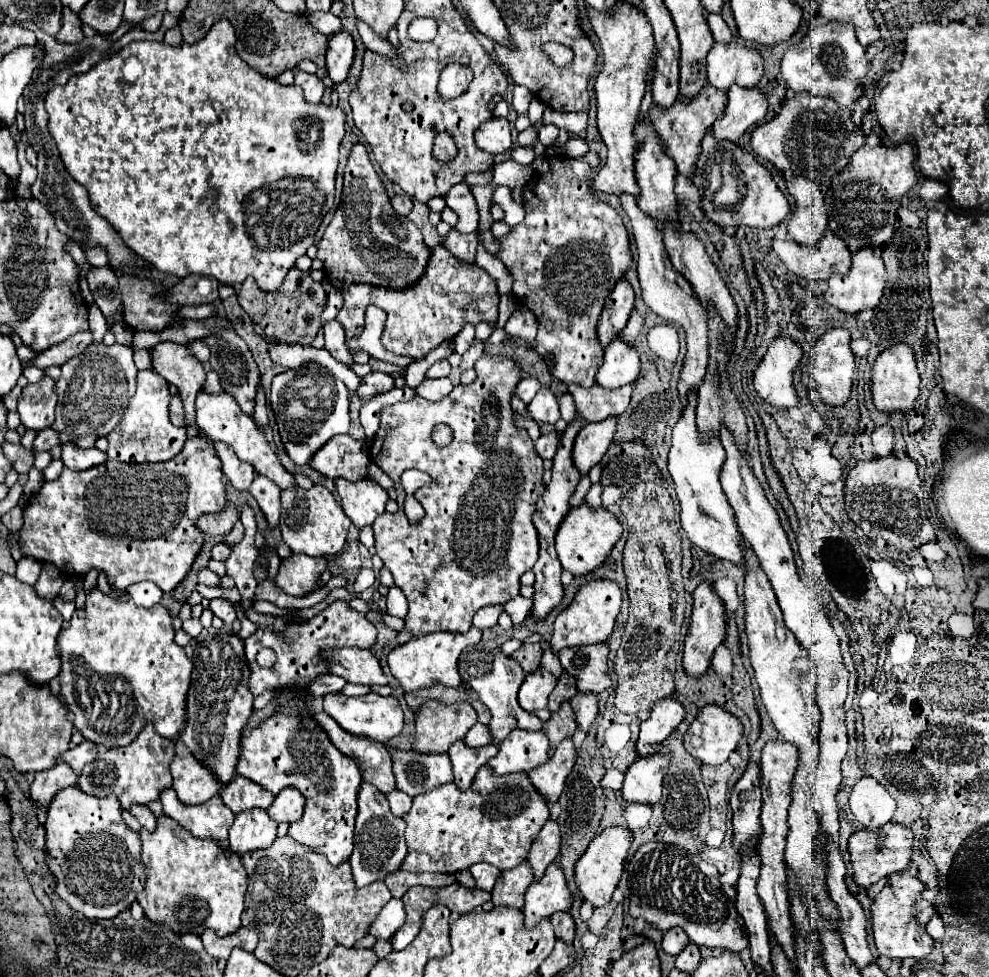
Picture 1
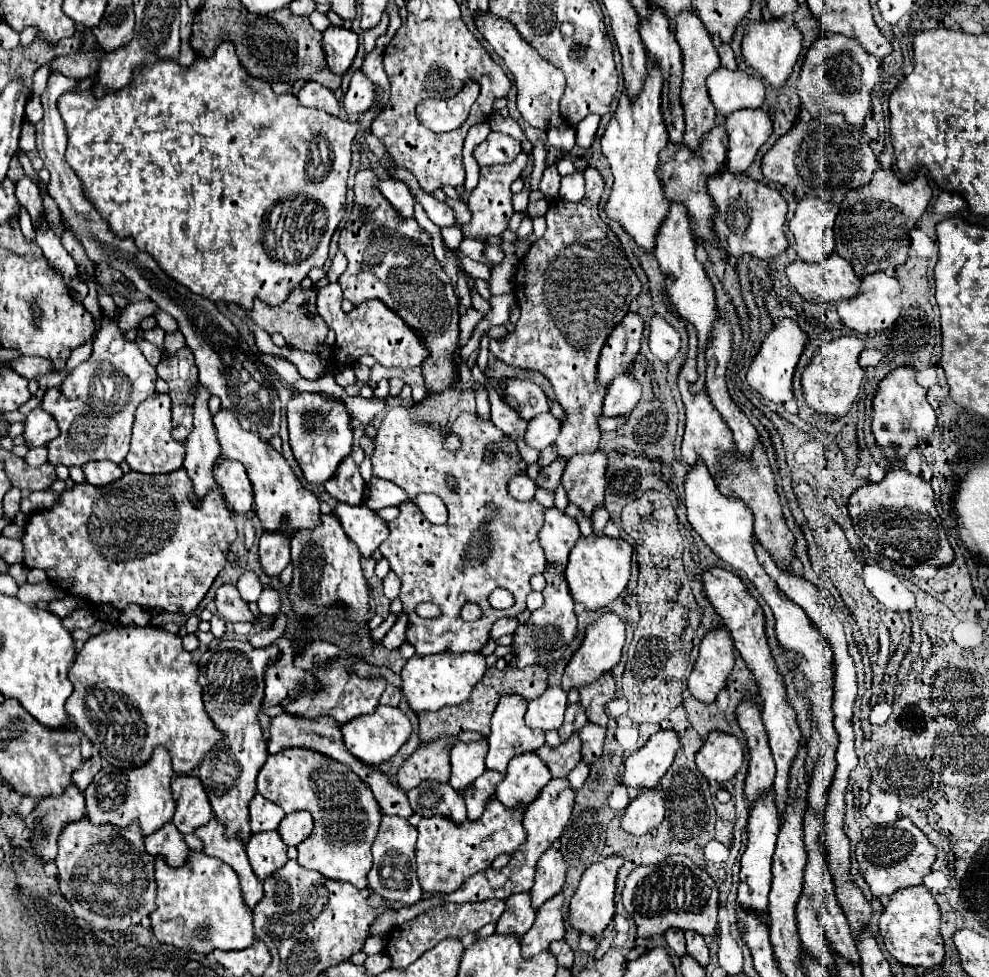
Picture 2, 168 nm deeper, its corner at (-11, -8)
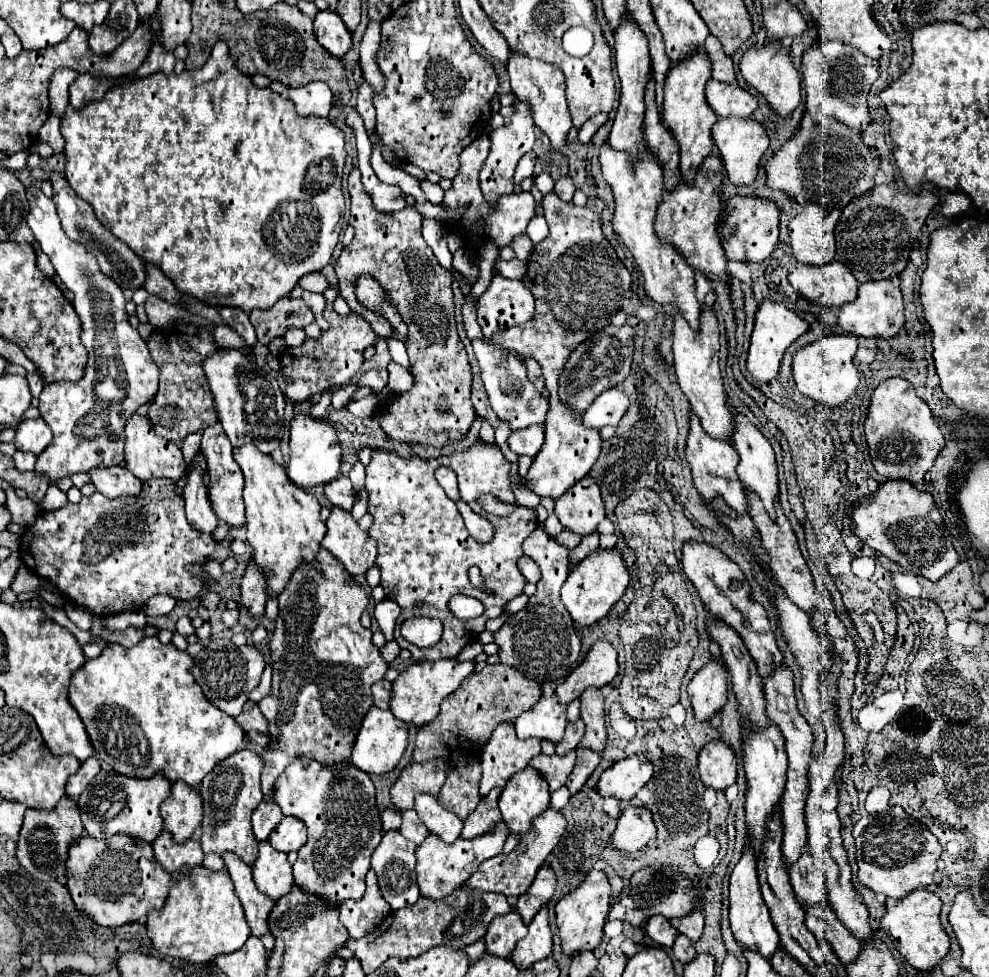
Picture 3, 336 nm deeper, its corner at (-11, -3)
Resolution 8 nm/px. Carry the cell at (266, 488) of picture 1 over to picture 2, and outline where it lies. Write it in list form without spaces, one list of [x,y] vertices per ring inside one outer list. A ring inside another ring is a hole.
[[[281,529],[281,533],[263,533],[259,539],[259,563],[265,575],[279,577],[281,571],[291,563],[289,551],[291,535]]]

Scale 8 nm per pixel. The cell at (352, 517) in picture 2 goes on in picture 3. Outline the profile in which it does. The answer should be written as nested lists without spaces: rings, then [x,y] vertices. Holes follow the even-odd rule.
[[[339,506],[331,508],[331,516],[327,518],[327,534],[321,546],[341,560],[351,576],[365,574],[377,556],[375,538],[359,528],[351,512]]]

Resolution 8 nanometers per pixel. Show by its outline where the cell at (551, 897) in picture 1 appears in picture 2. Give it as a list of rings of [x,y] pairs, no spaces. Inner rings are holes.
[[[559,893],[539,907],[533,927],[521,937],[521,955],[529,959],[545,951],[553,941],[561,941],[563,935],[565,935],[563,895]]]

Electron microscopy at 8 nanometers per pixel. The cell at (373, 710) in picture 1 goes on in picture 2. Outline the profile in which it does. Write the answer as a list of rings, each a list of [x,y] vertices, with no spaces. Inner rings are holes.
[[[379,705],[373,713],[361,715],[357,719],[345,723],[341,727],[341,733],[343,733],[345,747],[349,749],[351,755],[361,759],[361,763],[365,763],[369,767],[377,767],[381,763],[389,761],[399,751],[399,747],[409,739],[411,723],[409,723],[409,719],[397,707]]]

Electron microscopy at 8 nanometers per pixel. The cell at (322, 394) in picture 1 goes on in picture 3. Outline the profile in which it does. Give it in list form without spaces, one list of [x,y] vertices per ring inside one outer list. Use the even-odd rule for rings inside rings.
[[[295,414],[291,420],[291,460],[287,466],[287,474],[293,484],[301,488],[311,488],[317,484],[327,484],[341,474],[341,444],[337,438],[337,430],[327,422],[313,418],[309,414]]]

